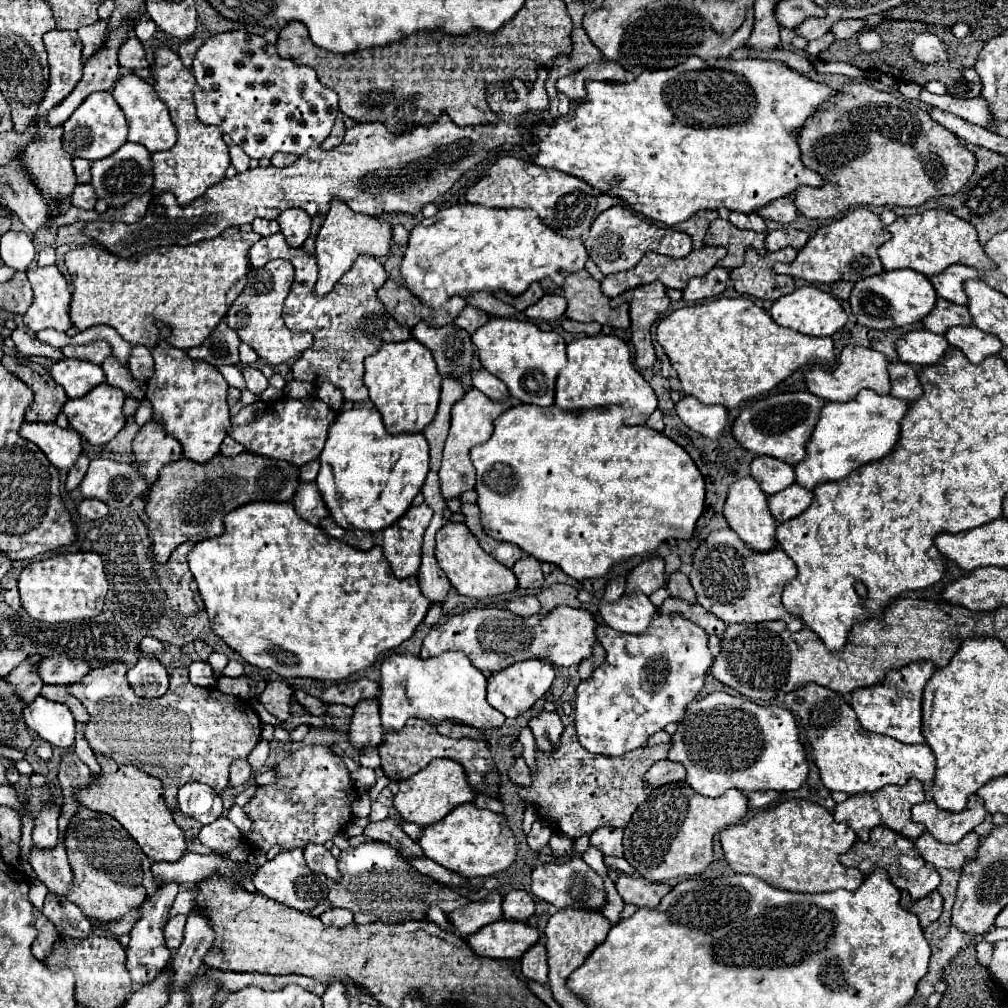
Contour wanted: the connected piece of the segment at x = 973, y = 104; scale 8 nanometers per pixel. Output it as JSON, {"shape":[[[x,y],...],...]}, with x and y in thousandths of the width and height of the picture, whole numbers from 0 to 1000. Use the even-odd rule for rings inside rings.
{"shape":[[[915,88],[913,100],[919,102],[921,106],[937,108],[940,112],[946,112],[948,116],[954,116],[960,122],[966,122],[966,124],[972,124],[978,128],[988,124],[988,118],[984,114],[980,102],[976,102],[976,98],[972,94],[966,98],[950,98],[950,96],[944,96],[940,92],[938,94],[925,94],[919,88]]]}

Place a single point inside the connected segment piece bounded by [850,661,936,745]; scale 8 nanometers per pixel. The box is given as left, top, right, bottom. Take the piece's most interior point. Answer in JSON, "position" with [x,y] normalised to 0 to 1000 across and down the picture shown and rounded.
{"position":[888,702]}

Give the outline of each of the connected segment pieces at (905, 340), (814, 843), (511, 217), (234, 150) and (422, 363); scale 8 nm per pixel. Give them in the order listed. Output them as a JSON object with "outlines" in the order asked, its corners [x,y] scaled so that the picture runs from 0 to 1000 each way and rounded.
{"outlines":[[[[921,326],[903,328],[889,340],[889,348],[895,360],[921,364],[937,356],[940,348],[940,338],[937,332],[929,332]]],[[[784,793],[752,805],[740,816],[736,814],[718,822],[714,834],[720,854],[730,866],[746,866],[778,884],[819,886],[833,880],[849,884],[857,874],[851,862],[837,860],[831,854],[849,836],[849,826],[841,816],[829,816],[817,801],[798,793]]],[[[448,203],[437,207],[431,215],[423,215],[407,229],[407,239],[401,249],[397,273],[405,289],[427,307],[437,307],[446,295],[470,289],[502,289],[506,293],[520,291],[526,281],[546,275],[554,285],[565,271],[579,267],[581,245],[577,237],[562,237],[552,229],[540,225],[536,215],[524,207],[484,207],[476,203]]],[[[222,134],[222,140],[224,140],[224,144],[228,146],[228,158],[230,158],[230,164],[234,166],[234,170],[236,170],[236,172],[246,170],[248,156],[240,150],[240,146],[236,146],[236,144],[230,140],[230,136],[228,136],[228,134]]],[[[413,336],[383,340],[361,358],[361,364],[361,382],[367,388],[367,398],[379,410],[385,430],[417,430],[431,416],[438,374],[429,350],[419,340]]]]}

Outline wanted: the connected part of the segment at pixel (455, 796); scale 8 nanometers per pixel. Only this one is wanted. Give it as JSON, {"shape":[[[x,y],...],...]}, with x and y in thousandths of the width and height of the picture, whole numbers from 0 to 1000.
{"shape":[[[431,753],[425,761],[421,761],[407,773],[397,775],[395,779],[397,779],[397,785],[391,789],[393,805],[401,814],[413,816],[417,820],[423,820],[427,816],[440,813],[450,801],[470,795],[470,789],[472,789],[472,785],[468,785],[468,781],[462,775],[460,763],[448,753]]]}

